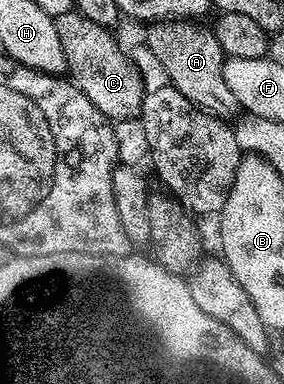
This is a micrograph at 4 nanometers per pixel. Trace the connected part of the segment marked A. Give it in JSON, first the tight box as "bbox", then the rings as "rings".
{"bbox":[149,18,239,118],"rings":[[[171,18],[153,25],[149,47],[152,53],[160,58],[170,78],[169,87],[180,90],[184,98],[191,100],[197,108],[210,112],[213,116],[231,118],[239,115],[236,94],[228,90],[228,82],[224,82],[224,55],[220,43],[214,37],[213,27],[206,28],[194,18]]]}

